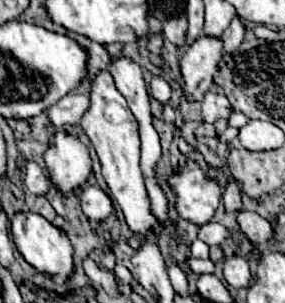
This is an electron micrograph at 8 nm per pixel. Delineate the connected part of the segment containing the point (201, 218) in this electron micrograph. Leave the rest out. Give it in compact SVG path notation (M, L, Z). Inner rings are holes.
M188 162L184 170L170 178L178 194L178 212L194 224L206 224L220 202L220 190L214 180L206 180L204 170L196 162Z

